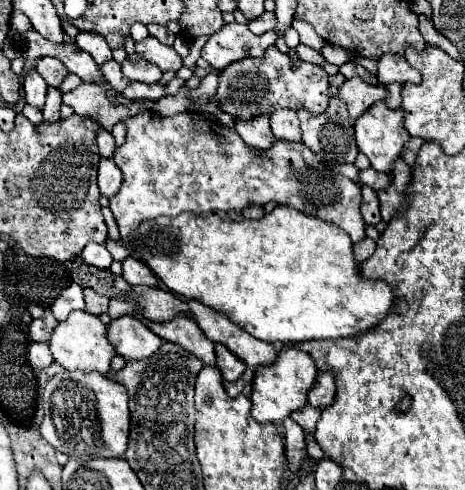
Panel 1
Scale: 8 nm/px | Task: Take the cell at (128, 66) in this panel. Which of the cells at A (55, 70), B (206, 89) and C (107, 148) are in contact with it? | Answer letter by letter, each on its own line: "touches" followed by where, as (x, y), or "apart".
A: apart
B: apart
C: apart

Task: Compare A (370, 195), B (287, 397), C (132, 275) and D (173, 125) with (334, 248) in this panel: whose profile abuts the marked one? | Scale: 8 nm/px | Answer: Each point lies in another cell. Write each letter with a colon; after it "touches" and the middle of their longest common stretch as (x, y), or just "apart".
A: apart
B: touches (286, 343)
C: touches (143, 262)
D: touches (167, 216)

